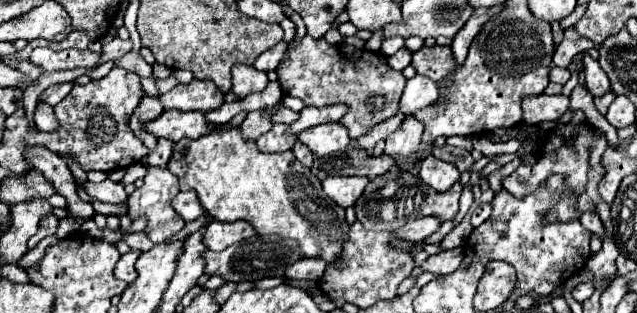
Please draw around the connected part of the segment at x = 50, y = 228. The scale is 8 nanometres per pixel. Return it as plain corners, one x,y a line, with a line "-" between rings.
45,214
39,222
39,232
29,240
29,248
35,248
39,240
43,240
45,236
51,236
57,232
57,226
59,226
59,220
53,216
53,214

